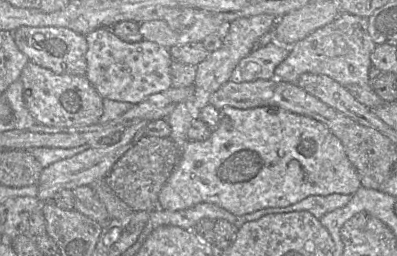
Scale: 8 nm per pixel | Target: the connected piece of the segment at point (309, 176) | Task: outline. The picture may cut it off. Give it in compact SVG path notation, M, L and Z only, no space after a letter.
M274 105L249 109L220 109L217 128L205 141L188 141L161 189L158 207L167 211L191 208L199 203L215 204L236 216L263 208L287 207L313 195L351 194L361 186L341 141L322 123Z

